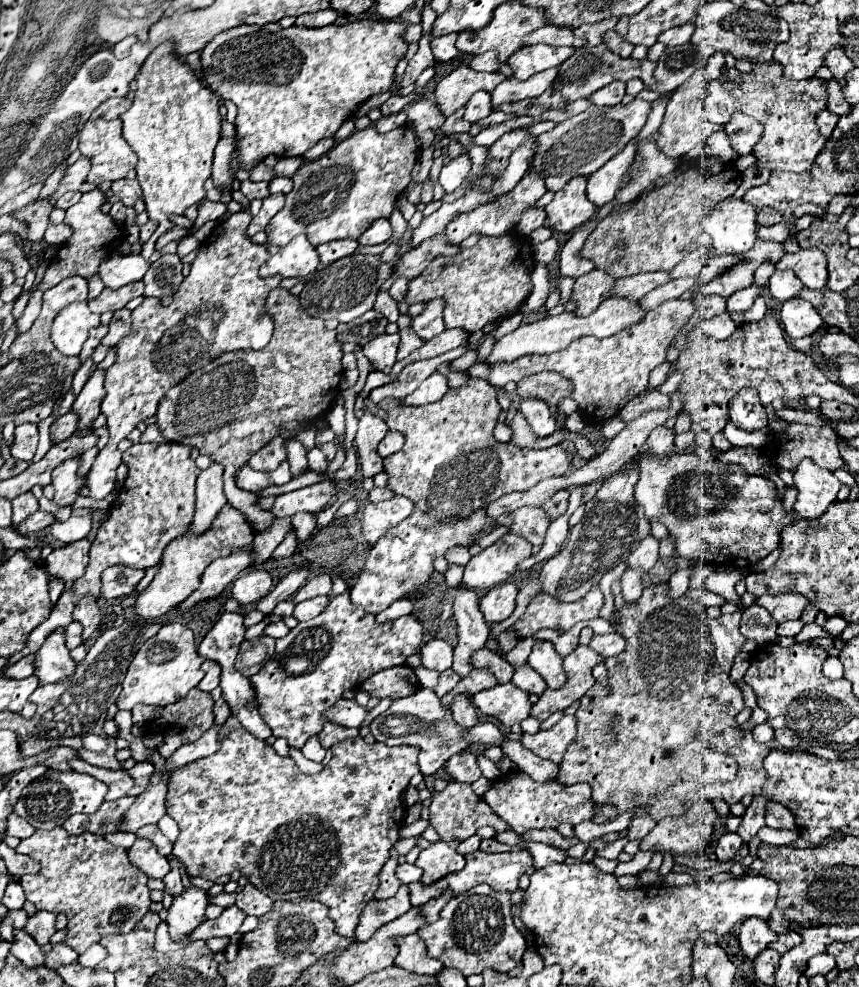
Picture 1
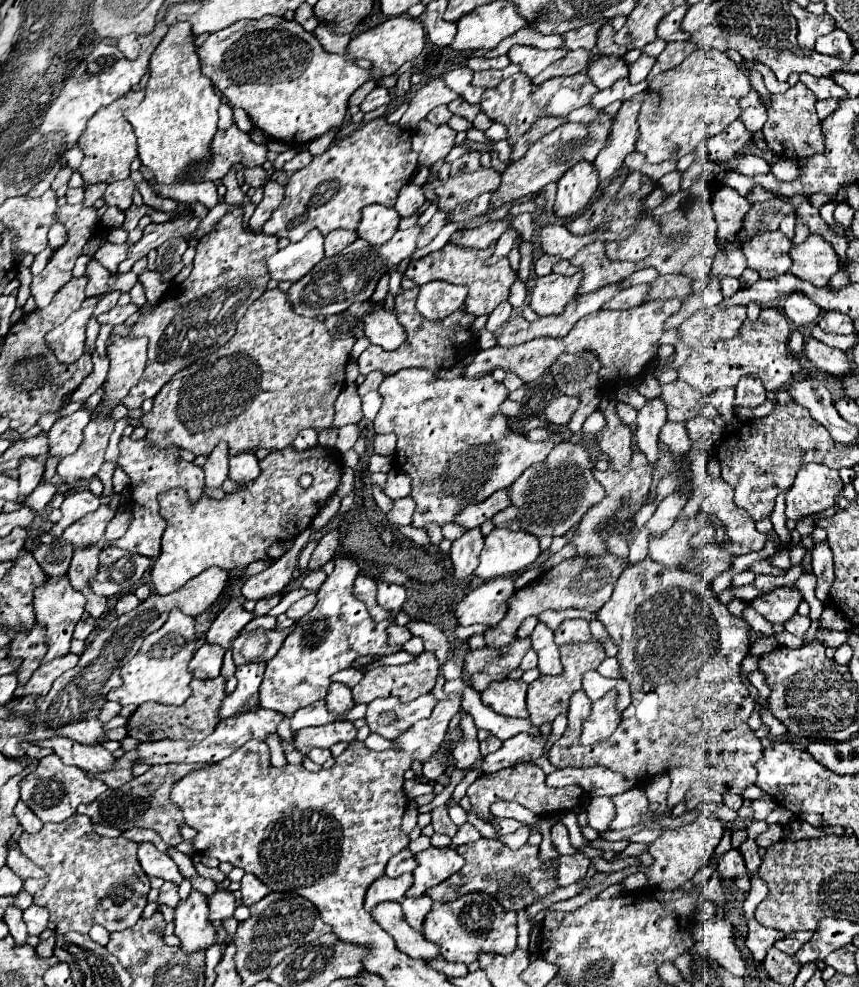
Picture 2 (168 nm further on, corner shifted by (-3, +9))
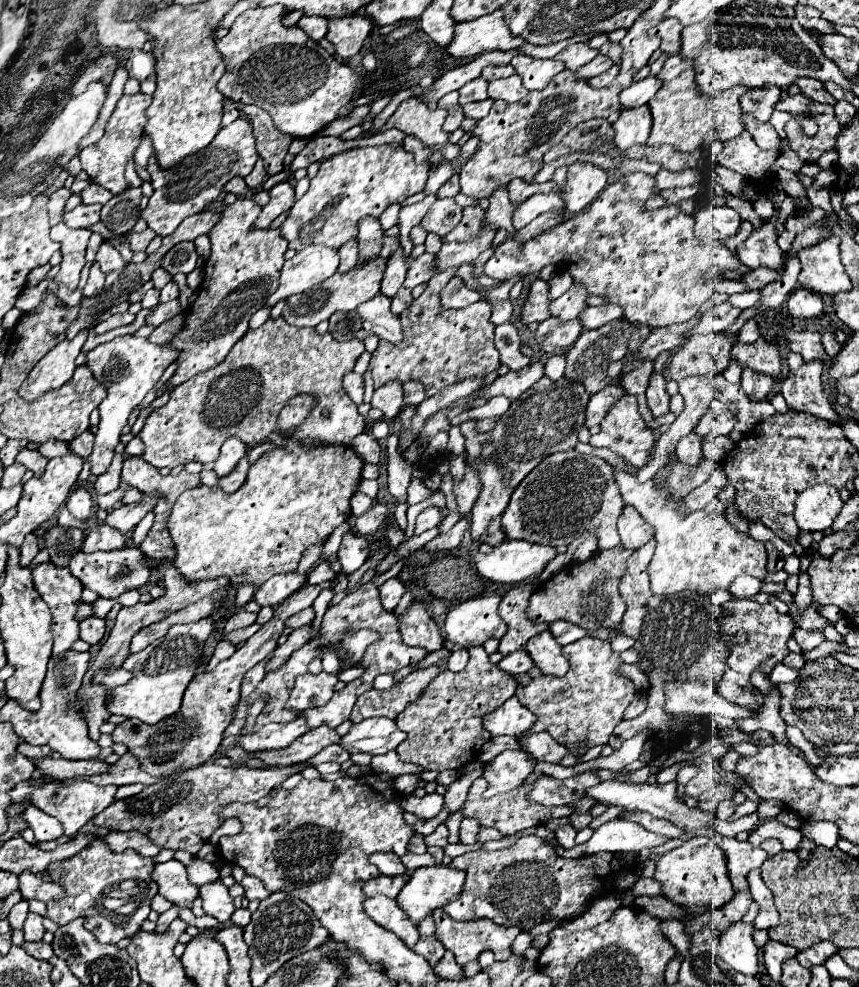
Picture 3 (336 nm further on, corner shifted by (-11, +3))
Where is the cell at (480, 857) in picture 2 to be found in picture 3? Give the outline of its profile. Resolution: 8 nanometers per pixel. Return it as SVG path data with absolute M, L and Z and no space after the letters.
M525 835L525 837L517 839L515 845L499 849L499 851L483 851L483 849L469 851L469 853L455 857L451 861L451 865L455 869L463 869L467 873L467 879L465 879L465 887L463 887L461 897L455 899L453 903L445 905L443 911L447 911L447 915L451 915L455 921L491 919L497 925L505 925L505 927L515 925L519 929L531 929L533 925L543 923L543 921L551 921L551 919L557 919L557 921L577 919L591 907L591 903L597 897L613 893L617 889L617 881L625 873L635 871L635 865L627 863L625 853L617 853L617 855L599 853L593 857L565 859L565 857L559 857L549 843L541 841L535 835Z

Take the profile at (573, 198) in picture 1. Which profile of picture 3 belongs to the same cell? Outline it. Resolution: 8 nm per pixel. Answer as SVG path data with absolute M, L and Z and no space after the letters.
M573 163L567 169L567 185L561 193L569 213L581 213L607 185L607 173L593 163Z

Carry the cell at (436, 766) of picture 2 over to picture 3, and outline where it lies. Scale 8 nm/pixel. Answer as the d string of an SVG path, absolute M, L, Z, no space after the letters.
M471 647L469 663L463 671L453 673L443 669L433 683L421 691L419 699L409 703L409 707L405 707L405 711L395 719L397 727L407 733L407 739L397 747L399 759L429 771L459 771L475 761L481 747L491 739L483 727L483 717L513 697L515 689L517 681L493 665L483 647Z

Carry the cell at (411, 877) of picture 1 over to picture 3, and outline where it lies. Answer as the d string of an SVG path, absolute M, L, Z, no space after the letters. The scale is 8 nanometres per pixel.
M373 853L369 855L369 861L383 873L383 875L401 875L405 873L407 869L401 865L399 857L393 855L393 853Z

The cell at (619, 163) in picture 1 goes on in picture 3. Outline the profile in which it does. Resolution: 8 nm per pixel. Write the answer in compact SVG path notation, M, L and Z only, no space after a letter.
M649 105L623 109L619 119L613 123L617 133L615 145L619 149L629 149L635 143L645 143L651 133L651 111Z

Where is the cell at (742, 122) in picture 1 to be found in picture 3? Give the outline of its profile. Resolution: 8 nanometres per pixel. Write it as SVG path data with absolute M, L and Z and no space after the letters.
M765 85L759 89L749 89L745 95L741 95L739 103L741 103L741 111L743 115L751 115L759 121L769 121L775 103L779 101L779 87L773 85Z

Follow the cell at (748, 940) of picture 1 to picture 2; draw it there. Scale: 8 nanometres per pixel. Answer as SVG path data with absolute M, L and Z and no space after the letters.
M751 919L751 921L747 923L747 927L749 927L749 933L747 933L745 945L747 945L747 949L753 953L753 959L755 959L755 961L763 961L767 949L769 949L777 939L781 939L781 937L785 935L785 933L781 933L781 931L777 931L777 929L763 927L757 919Z

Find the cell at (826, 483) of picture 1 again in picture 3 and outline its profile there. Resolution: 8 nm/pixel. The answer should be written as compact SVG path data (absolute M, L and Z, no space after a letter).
M817 485L805 489L795 505L795 521L801 531L825 531L839 515L843 501L839 491L829 485Z

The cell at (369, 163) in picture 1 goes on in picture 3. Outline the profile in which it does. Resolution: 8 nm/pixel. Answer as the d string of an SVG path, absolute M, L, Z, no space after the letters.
M395 145L357 147L357 149L349 149L345 153L339 153L339 155L333 155L329 159L321 161L317 175L311 179L309 191L291 207L289 217L281 225L281 237L285 237L289 241L289 249L295 249L295 251L301 251L313 243L325 245L327 241L331 241L331 237L333 237L333 245L325 245L325 247L339 249L343 243L347 243L349 239L353 239L357 235L359 219L379 217L389 205L403 203L407 197L423 191L427 173L429 173L427 165L417 165L413 159L413 153L405 151L403 147L395 147Z

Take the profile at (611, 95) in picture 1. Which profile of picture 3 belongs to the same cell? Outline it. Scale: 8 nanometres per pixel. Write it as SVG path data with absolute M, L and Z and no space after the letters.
M613 65L609 71L605 71L605 73L597 75L597 77L591 77L587 83L589 83L591 87L607 87L617 75L619 75L619 65Z

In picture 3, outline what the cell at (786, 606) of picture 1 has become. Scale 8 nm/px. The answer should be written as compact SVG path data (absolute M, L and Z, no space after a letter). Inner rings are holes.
M729 599L727 603L721 605L721 609L723 609L721 639L729 645L729 657L727 657L725 675L721 677L719 683L715 683L715 689L727 701L731 701L739 707L745 707L749 711L759 711L763 703L755 695L755 691L759 691L759 687L755 687L751 683L751 673L755 669L761 669L765 675L769 675L771 669L789 653L787 641L789 641L791 631L795 627L793 619L789 615L777 613L771 603L759 605L753 599ZM739 631L743 631L747 635L747 641L745 643L731 643L731 639Z

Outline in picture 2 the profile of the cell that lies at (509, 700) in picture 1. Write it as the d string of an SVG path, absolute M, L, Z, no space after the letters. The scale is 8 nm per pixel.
M503 679L493 681L483 693L481 701L483 705L491 707L495 713L505 717L527 717L525 709L525 695L527 695L527 683L521 679Z

